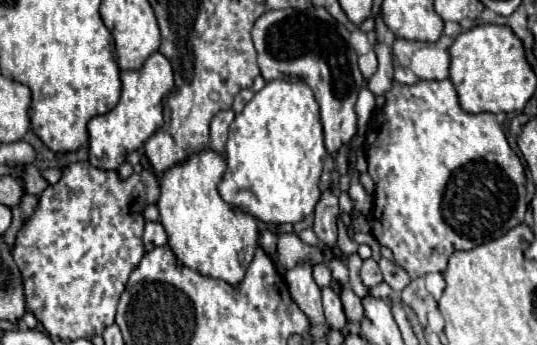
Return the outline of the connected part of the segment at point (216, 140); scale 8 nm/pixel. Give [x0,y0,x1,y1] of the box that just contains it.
[209,110,235,152]

